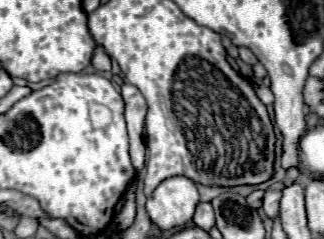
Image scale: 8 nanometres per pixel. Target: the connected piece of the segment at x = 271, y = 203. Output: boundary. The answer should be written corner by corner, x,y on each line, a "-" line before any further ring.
267,190
265,198
263,198
263,210
269,218
275,218
279,214
279,198
281,192
279,190

